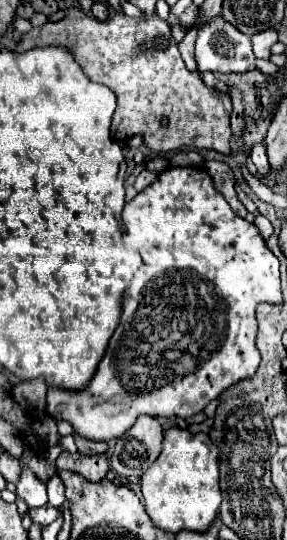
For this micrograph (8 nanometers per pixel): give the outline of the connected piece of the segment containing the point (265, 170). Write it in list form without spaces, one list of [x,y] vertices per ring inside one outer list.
[[[255,144],[255,146],[253,146],[253,150],[251,150],[251,160],[253,160],[253,164],[257,166],[257,172],[259,172],[261,176],[269,174],[271,166],[269,166],[269,160],[267,160],[265,146],[263,146],[263,144]]]

